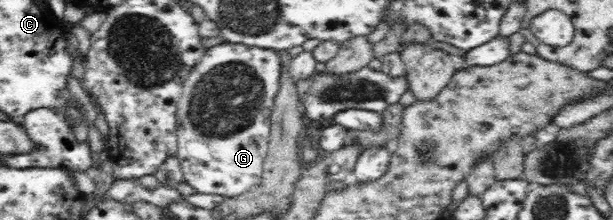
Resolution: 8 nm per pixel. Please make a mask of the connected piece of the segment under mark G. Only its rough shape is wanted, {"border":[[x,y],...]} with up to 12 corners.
{"border":[[206,49],[177,100],[184,182],[258,184],[280,52]]}

